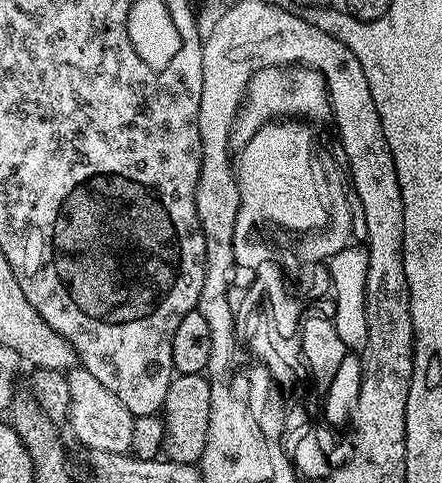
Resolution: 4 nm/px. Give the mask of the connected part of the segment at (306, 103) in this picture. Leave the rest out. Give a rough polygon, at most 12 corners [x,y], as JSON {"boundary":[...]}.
{"boundary":[[269,66],[252,76],[232,138],[275,120],[330,117],[319,70]]}

